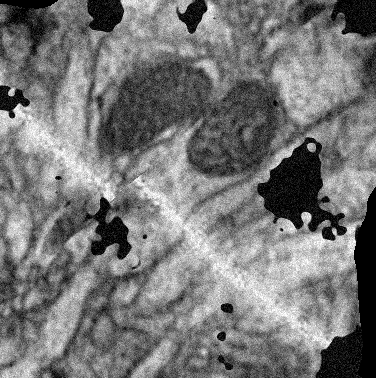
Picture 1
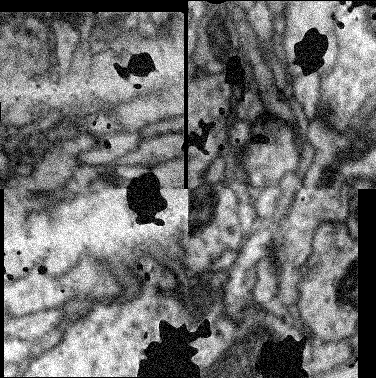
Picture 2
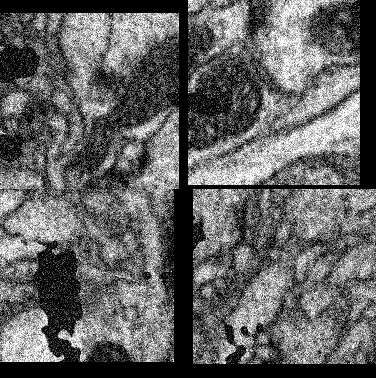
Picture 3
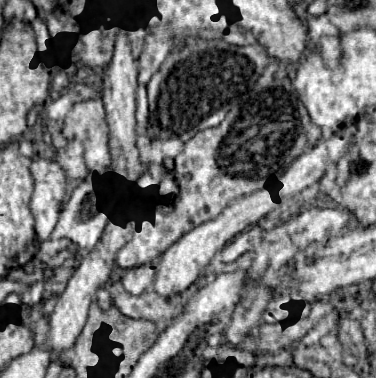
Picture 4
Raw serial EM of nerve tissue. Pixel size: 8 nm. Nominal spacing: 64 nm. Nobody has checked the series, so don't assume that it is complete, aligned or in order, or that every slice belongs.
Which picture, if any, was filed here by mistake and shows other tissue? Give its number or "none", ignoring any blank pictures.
none

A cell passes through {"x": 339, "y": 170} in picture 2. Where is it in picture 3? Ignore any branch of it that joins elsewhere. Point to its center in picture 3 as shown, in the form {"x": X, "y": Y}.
{"x": 171, "y": 74}

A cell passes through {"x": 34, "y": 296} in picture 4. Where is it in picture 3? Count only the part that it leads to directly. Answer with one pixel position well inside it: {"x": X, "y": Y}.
{"x": 243, "y": 256}

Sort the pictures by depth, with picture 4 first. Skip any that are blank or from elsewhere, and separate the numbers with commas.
4, 1, 3, 2

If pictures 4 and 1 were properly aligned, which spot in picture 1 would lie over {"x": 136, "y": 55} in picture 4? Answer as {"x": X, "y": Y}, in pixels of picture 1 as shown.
{"x": 90, "y": 68}

